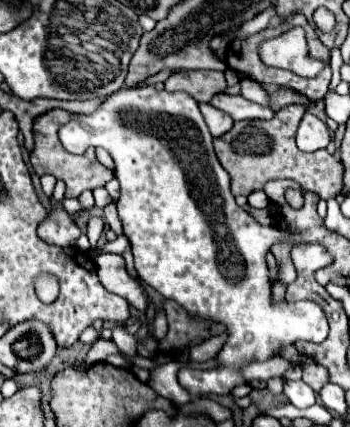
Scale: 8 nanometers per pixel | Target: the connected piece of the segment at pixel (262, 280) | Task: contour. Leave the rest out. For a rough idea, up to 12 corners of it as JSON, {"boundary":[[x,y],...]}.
{"boundary":[[123,87],[59,129],[101,145],[139,279],[225,325],[191,395],[329,325],[273,301],[293,233],[235,203],[191,95]]}

